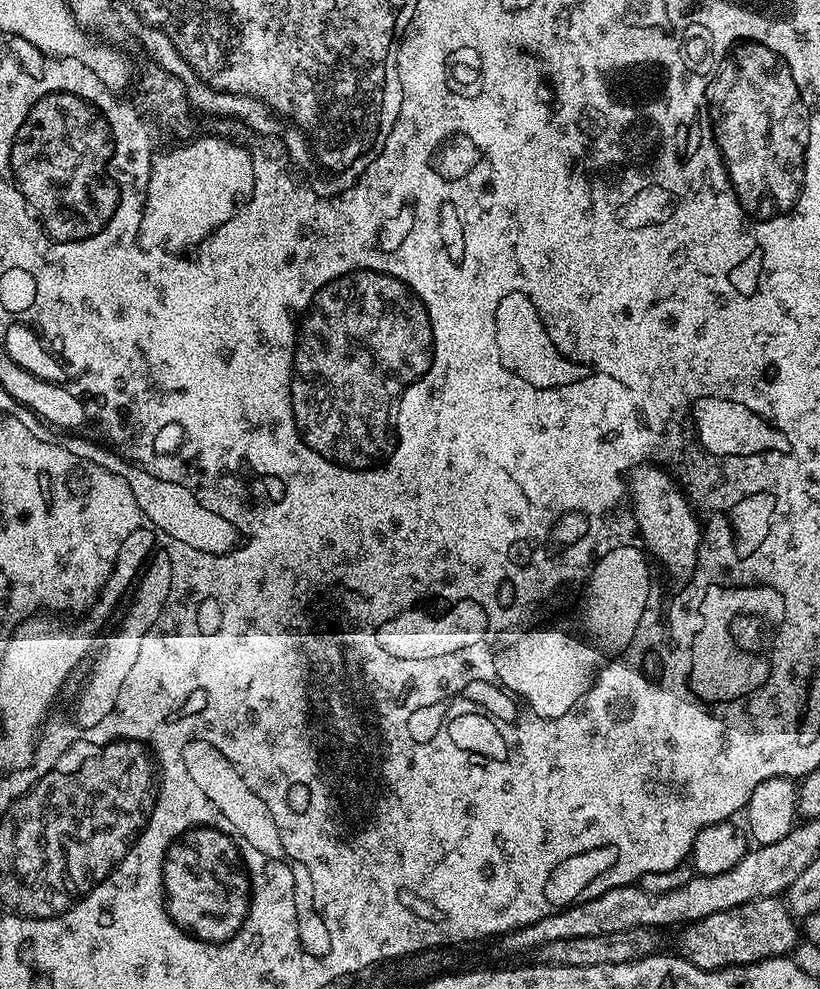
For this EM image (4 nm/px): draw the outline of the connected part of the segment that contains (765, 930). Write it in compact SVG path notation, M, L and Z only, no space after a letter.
M780 896L762 898L734 906L725 912L710 914L679 929L680 937L676 944L679 955L691 960L694 966L702 970L733 968L739 964L753 964L759 960L788 956L796 944L798 924L793 919L785 901Z

